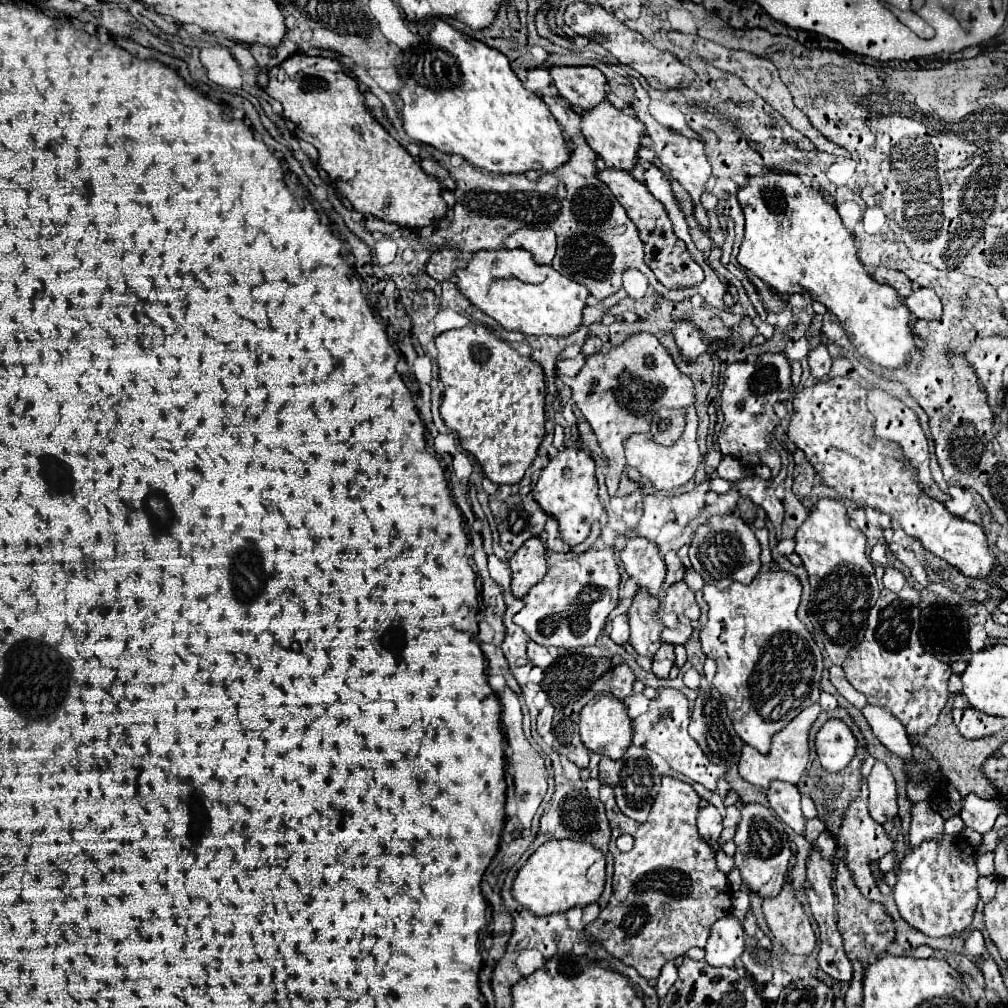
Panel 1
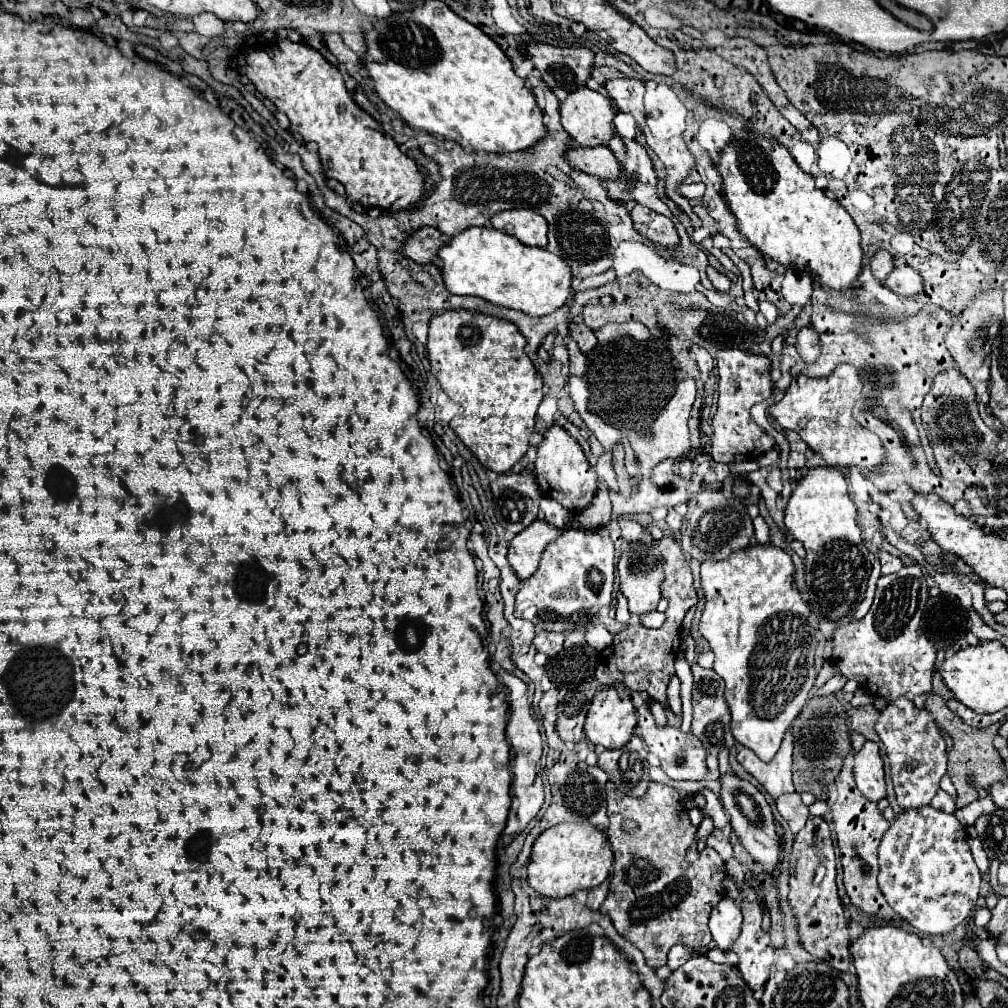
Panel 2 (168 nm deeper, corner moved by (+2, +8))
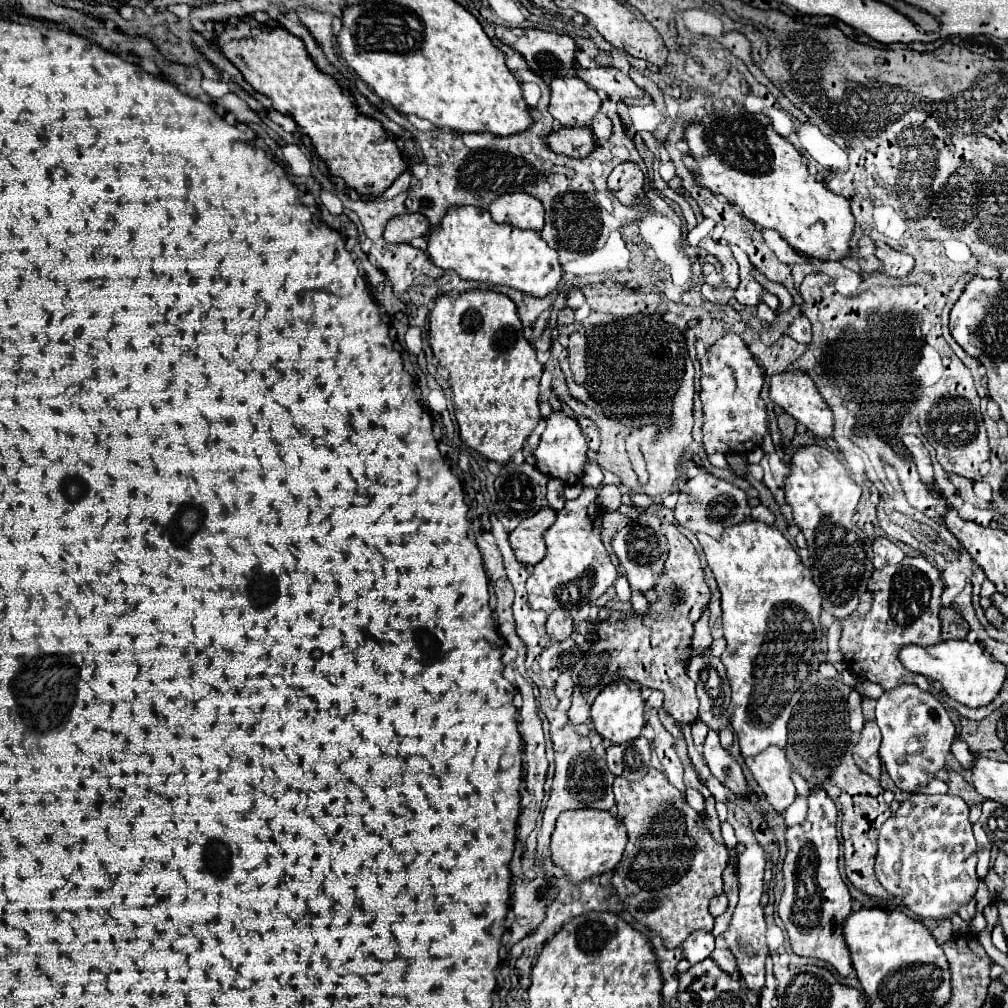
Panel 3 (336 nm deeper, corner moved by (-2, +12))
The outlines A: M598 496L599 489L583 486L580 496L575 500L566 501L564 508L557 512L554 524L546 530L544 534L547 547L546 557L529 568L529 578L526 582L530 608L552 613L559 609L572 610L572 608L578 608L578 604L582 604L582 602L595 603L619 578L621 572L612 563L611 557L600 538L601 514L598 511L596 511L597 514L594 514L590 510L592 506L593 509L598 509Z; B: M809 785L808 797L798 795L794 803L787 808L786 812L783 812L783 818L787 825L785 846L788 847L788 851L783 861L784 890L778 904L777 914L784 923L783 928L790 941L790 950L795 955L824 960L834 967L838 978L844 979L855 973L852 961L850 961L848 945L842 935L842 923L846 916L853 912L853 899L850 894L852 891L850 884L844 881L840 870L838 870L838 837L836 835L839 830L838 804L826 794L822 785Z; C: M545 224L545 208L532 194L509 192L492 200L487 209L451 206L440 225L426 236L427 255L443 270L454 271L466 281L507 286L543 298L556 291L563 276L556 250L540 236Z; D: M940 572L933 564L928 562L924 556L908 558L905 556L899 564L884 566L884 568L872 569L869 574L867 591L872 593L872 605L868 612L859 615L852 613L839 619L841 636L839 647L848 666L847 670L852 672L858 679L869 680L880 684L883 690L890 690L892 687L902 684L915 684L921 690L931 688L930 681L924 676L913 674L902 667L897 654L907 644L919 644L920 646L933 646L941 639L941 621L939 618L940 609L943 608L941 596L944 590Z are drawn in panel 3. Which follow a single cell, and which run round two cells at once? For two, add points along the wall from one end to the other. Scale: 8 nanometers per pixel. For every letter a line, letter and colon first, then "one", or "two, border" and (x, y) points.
A: one
B: two, border (807, 797), (805, 817), (802, 821), (787, 827)
C: two, border (488, 209), (489, 214), (500, 223), (511, 223), (538, 233)
D: one

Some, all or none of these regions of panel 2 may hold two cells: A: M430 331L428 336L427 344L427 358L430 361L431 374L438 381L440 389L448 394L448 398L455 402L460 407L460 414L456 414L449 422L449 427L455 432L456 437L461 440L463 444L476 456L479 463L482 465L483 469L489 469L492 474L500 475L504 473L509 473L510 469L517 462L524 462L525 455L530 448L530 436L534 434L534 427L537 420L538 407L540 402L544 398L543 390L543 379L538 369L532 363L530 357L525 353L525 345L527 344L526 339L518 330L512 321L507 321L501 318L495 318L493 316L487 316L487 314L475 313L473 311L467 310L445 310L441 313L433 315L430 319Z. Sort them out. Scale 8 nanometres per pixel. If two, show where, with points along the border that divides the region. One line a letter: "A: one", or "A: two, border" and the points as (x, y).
A: one

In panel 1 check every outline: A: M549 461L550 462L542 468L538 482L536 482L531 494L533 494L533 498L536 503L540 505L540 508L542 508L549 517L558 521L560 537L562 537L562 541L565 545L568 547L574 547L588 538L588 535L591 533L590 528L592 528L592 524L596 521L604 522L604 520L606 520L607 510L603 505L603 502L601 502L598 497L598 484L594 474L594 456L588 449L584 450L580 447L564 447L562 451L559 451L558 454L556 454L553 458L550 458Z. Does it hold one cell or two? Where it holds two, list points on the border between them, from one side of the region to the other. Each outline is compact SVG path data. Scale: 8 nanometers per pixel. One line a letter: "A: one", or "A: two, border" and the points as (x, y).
A: one

